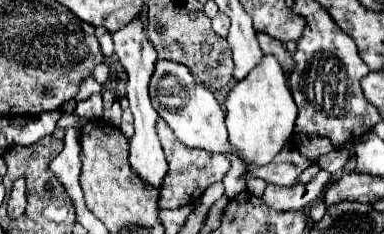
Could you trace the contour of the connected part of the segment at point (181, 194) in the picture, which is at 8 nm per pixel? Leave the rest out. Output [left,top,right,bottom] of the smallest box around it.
[156,122,230,208]

